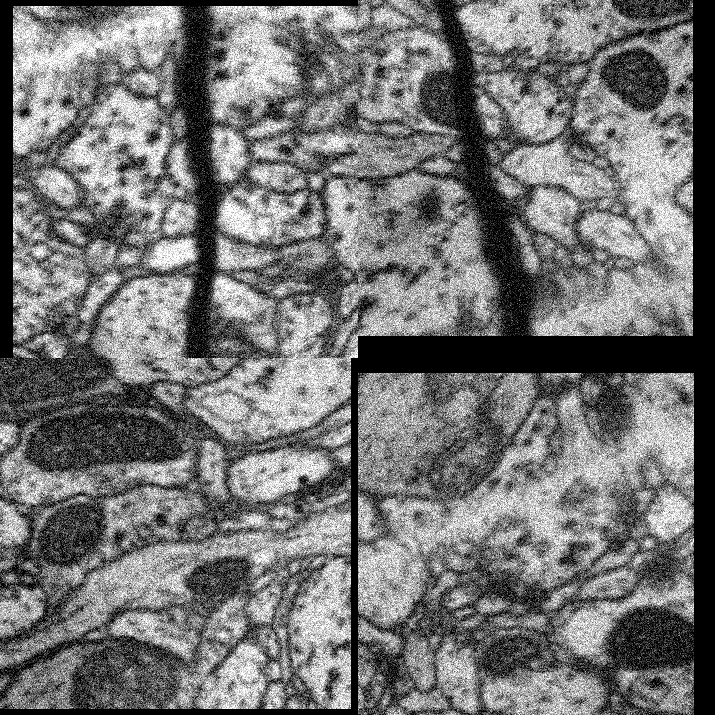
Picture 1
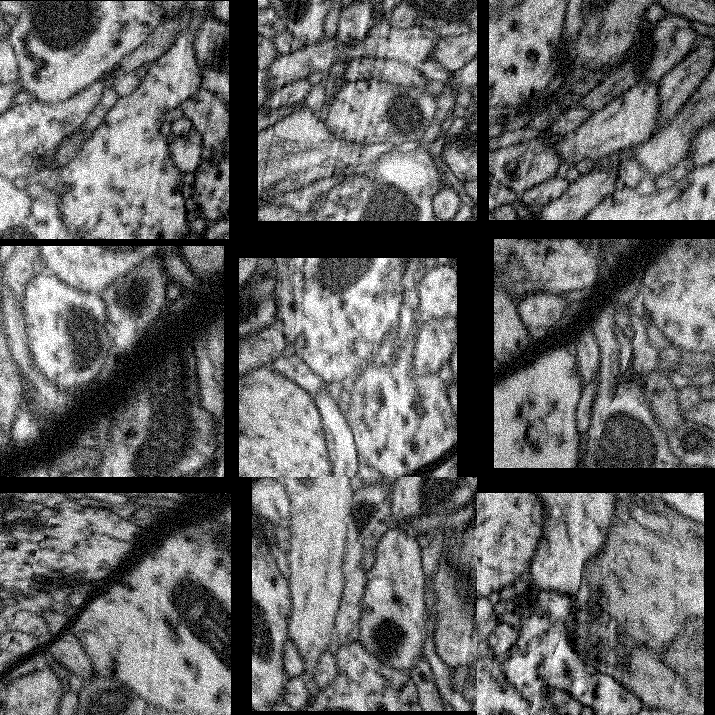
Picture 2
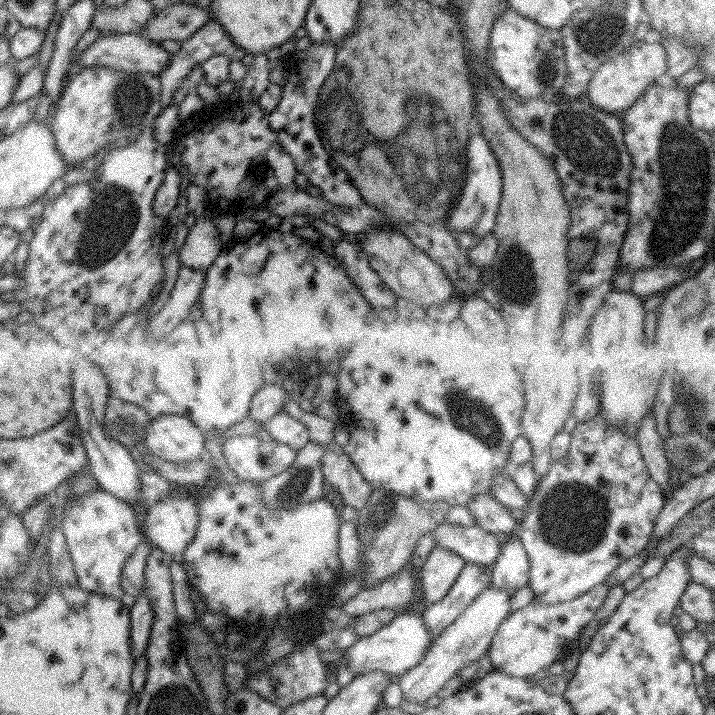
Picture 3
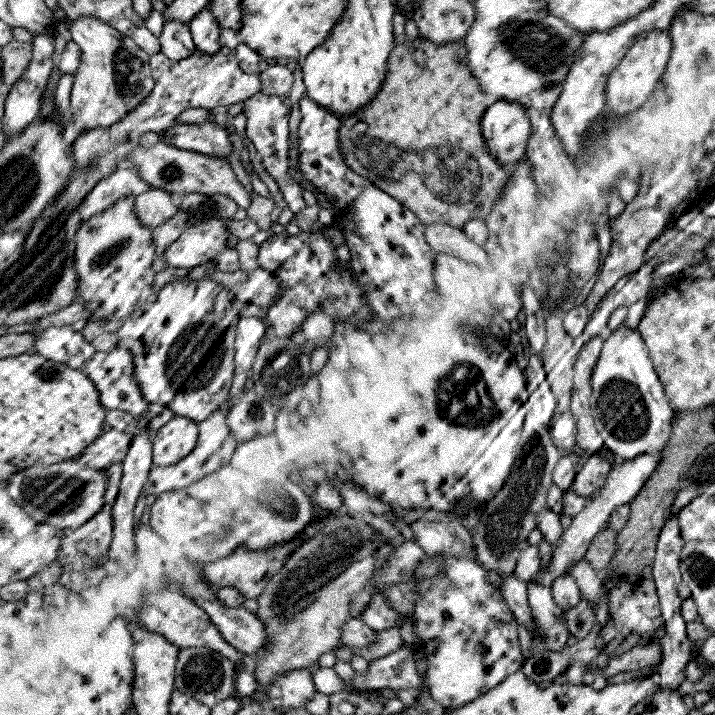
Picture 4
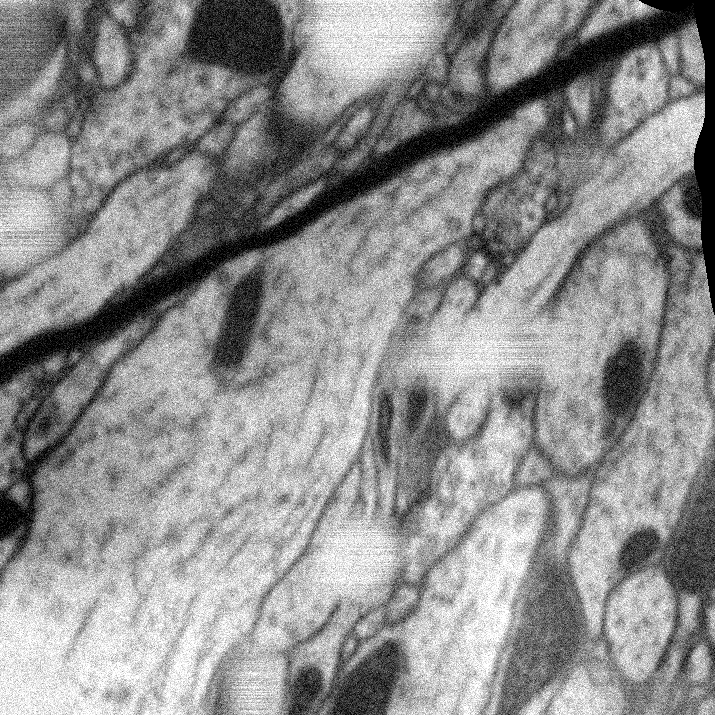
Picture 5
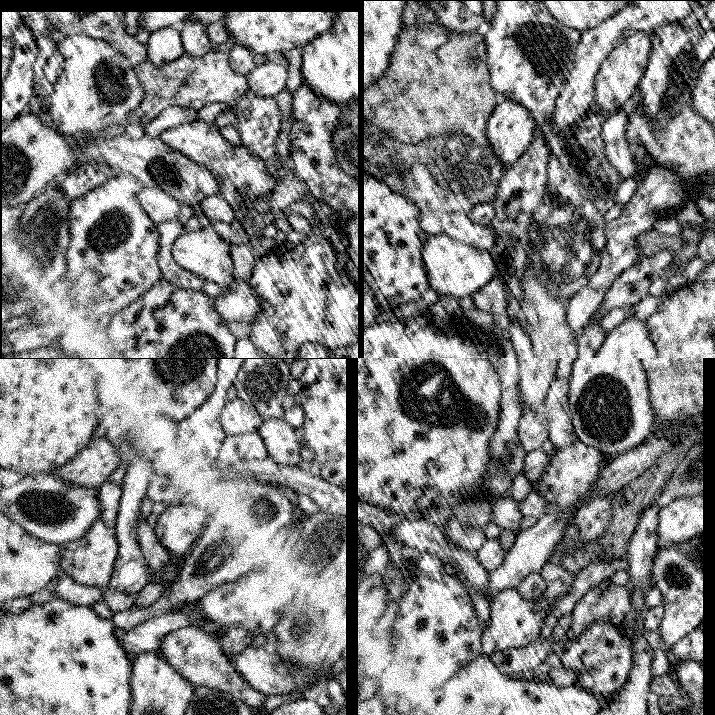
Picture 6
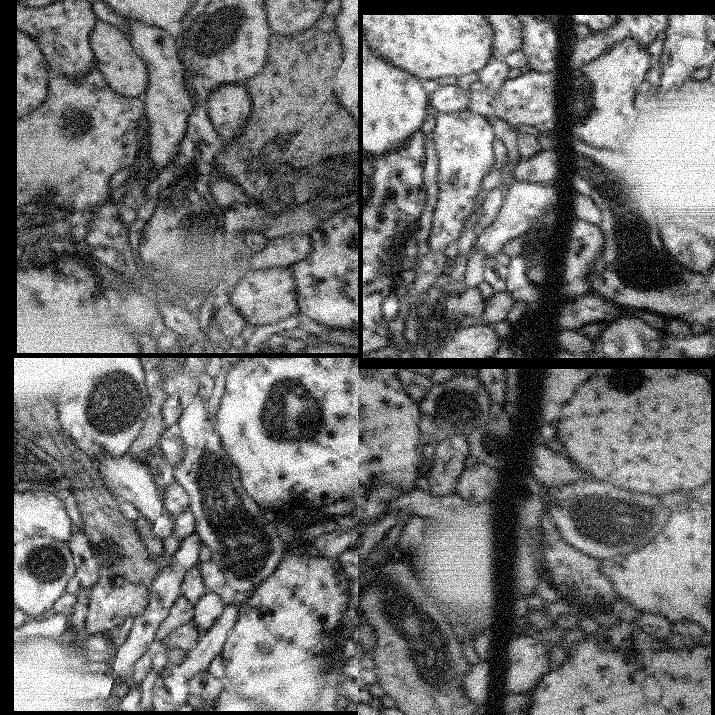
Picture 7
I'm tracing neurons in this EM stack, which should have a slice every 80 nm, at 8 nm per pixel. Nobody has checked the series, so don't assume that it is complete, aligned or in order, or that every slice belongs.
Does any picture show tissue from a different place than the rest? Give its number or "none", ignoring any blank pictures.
5

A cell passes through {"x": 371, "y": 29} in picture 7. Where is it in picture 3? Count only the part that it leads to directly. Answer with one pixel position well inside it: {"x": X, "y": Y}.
{"x": 268, "y": 0}

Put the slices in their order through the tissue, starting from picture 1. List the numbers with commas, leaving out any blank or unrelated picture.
1, 3, 2, 6, 4, 7

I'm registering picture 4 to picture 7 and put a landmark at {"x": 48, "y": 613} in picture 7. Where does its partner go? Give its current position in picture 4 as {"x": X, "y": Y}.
{"x": 705, "y": 616}

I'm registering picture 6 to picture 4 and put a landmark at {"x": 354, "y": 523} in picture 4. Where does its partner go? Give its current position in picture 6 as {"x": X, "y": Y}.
{"x": 328, "y": 525}

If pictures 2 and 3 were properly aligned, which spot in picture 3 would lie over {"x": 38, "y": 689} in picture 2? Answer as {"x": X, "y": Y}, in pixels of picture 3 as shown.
{"x": 311, "y": 524}

